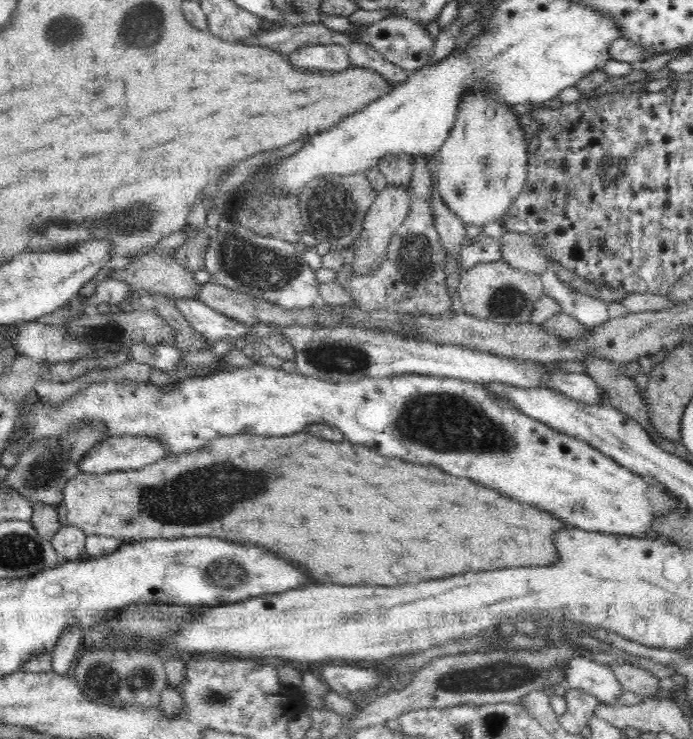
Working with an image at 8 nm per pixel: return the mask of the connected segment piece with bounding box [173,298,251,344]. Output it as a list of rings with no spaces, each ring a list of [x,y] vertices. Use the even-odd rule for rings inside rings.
[[[196,299],[173,300],[178,311],[207,343],[213,344],[224,338],[246,338],[250,335],[251,328],[247,324],[224,316]]]

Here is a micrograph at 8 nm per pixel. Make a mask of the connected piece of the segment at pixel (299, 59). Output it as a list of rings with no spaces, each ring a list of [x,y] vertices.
[[[310,44],[290,54],[290,64],[298,70],[342,72],[350,68],[347,46],[341,44]]]

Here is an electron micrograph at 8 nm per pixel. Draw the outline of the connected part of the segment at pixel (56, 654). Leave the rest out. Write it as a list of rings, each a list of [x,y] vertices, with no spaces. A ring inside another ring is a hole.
[[[74,624],[64,630],[64,634],[58,638],[58,642],[51,652],[52,671],[62,676],[69,676],[68,670],[76,658],[76,650],[78,650],[80,640],[83,640],[81,624]]]

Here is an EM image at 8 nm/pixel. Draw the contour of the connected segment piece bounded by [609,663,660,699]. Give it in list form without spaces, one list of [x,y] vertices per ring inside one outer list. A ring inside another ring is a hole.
[[[630,663],[609,666],[616,675],[624,691],[630,691],[643,698],[654,698],[655,692],[660,689],[658,677],[646,669],[639,668]]]

